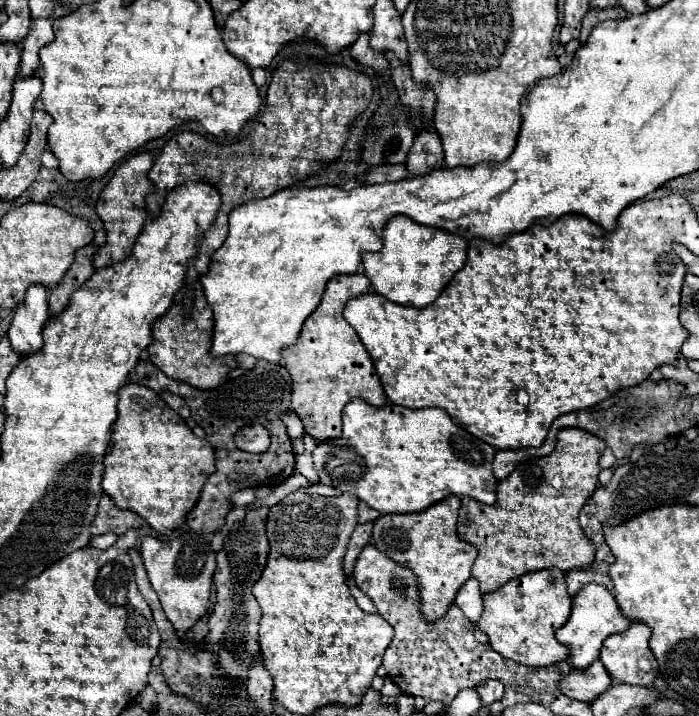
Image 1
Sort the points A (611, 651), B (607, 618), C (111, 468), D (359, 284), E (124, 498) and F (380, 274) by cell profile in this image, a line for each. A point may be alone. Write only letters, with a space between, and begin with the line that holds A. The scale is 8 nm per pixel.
A
B
C E
D
F

